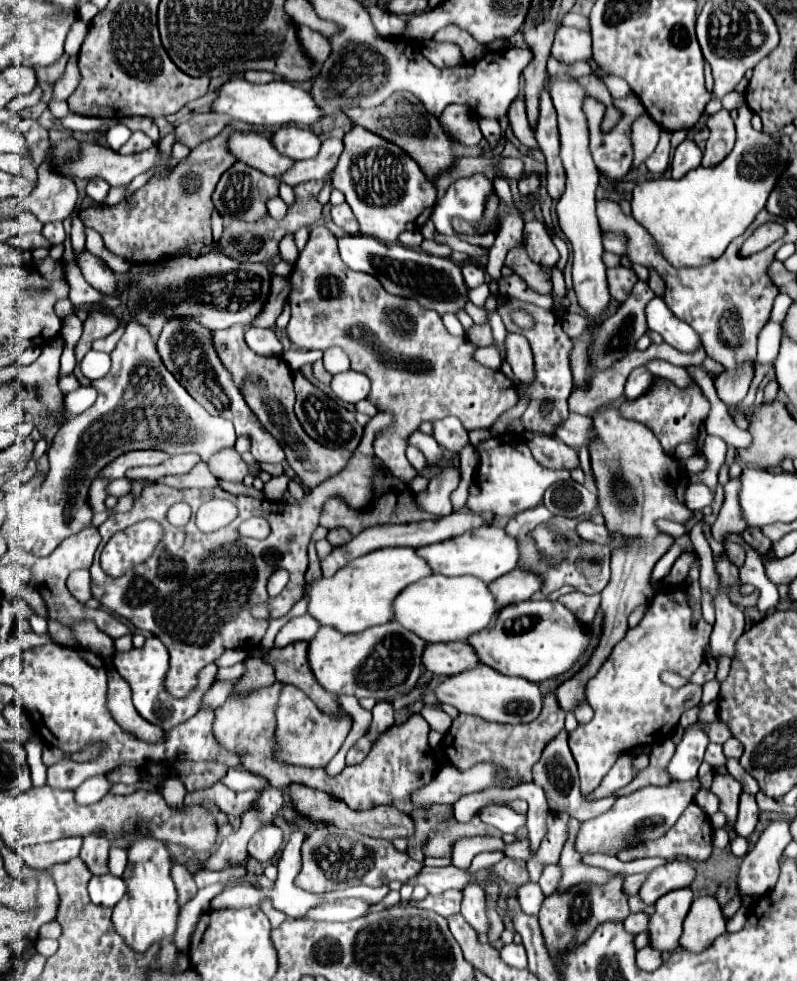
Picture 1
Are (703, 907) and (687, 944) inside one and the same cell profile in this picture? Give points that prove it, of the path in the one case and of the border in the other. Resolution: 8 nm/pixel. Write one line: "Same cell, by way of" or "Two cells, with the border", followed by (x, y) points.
Same cell, by way of (692, 926)

